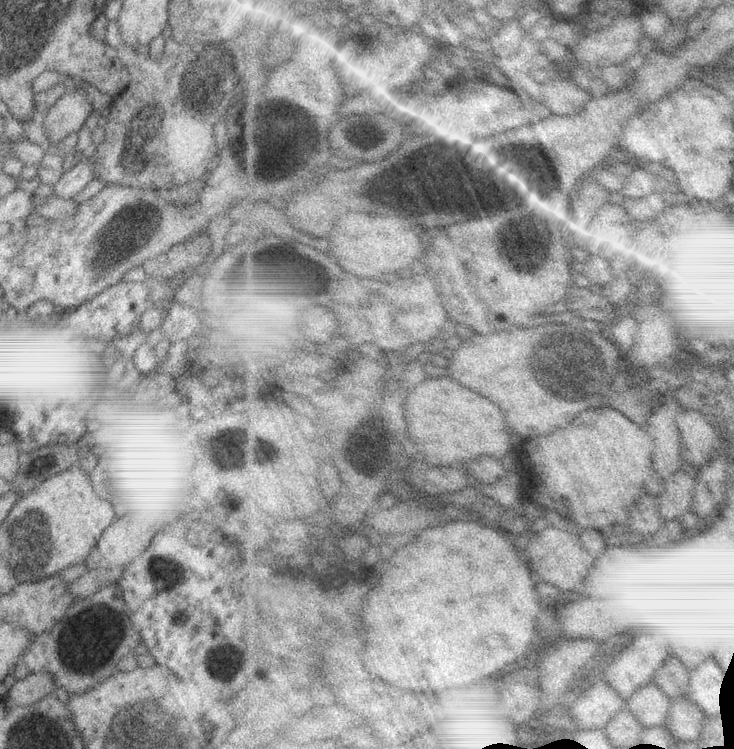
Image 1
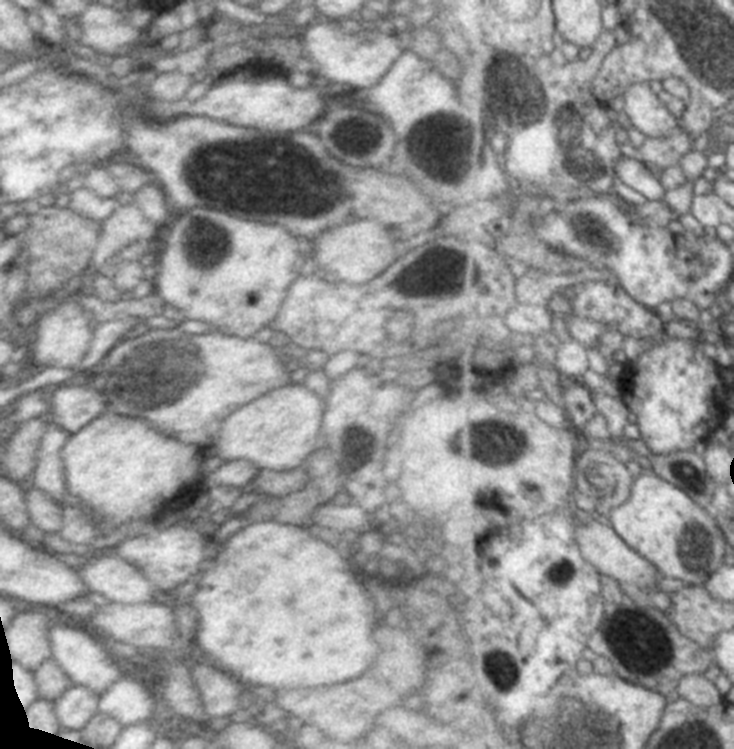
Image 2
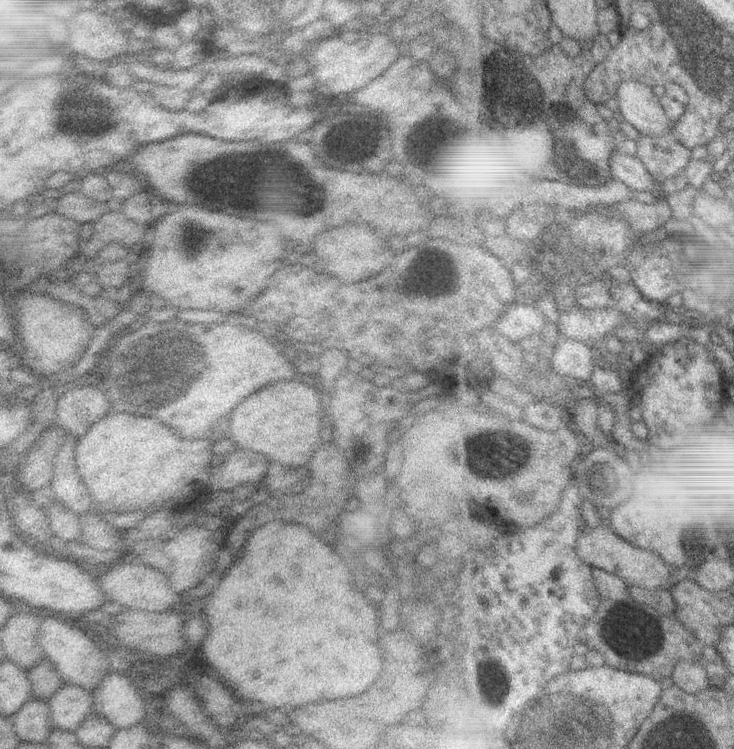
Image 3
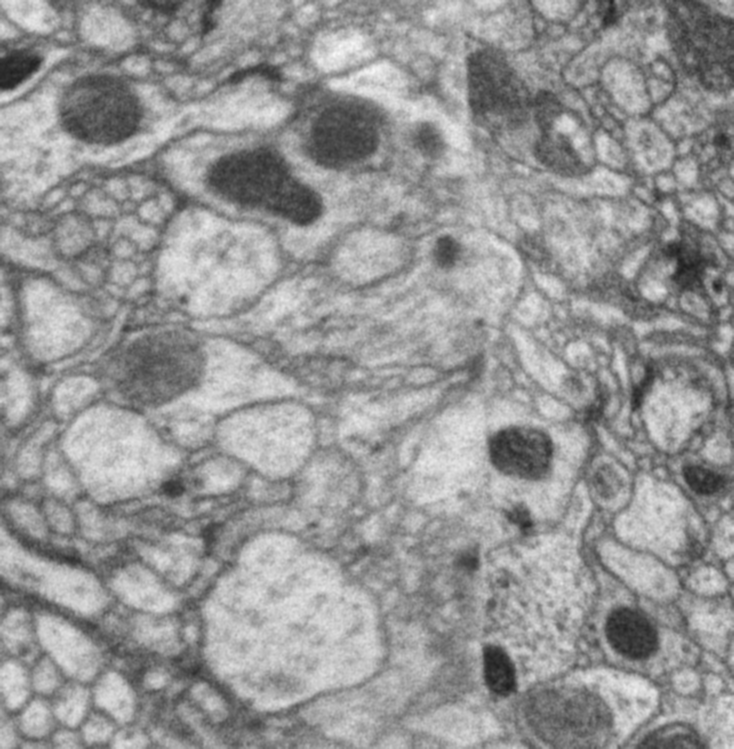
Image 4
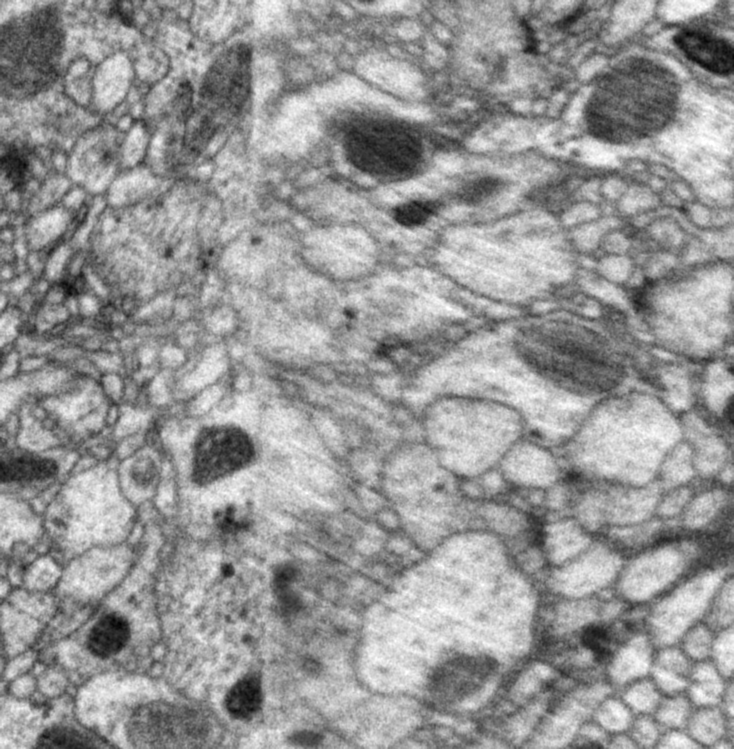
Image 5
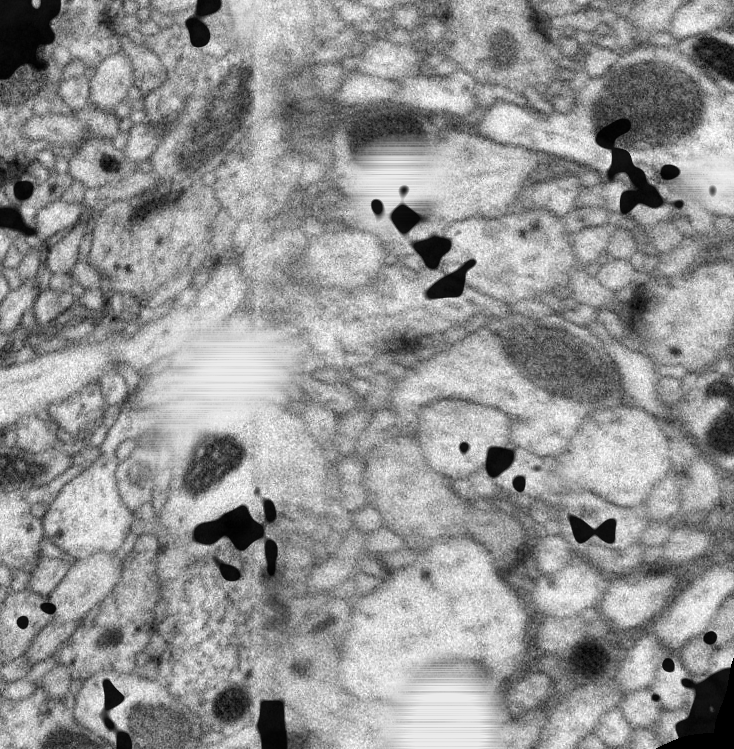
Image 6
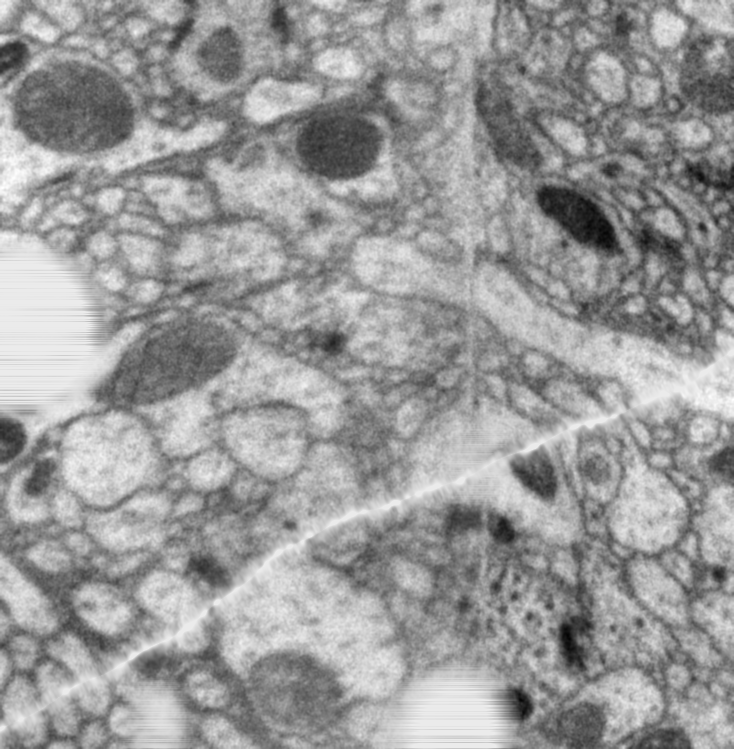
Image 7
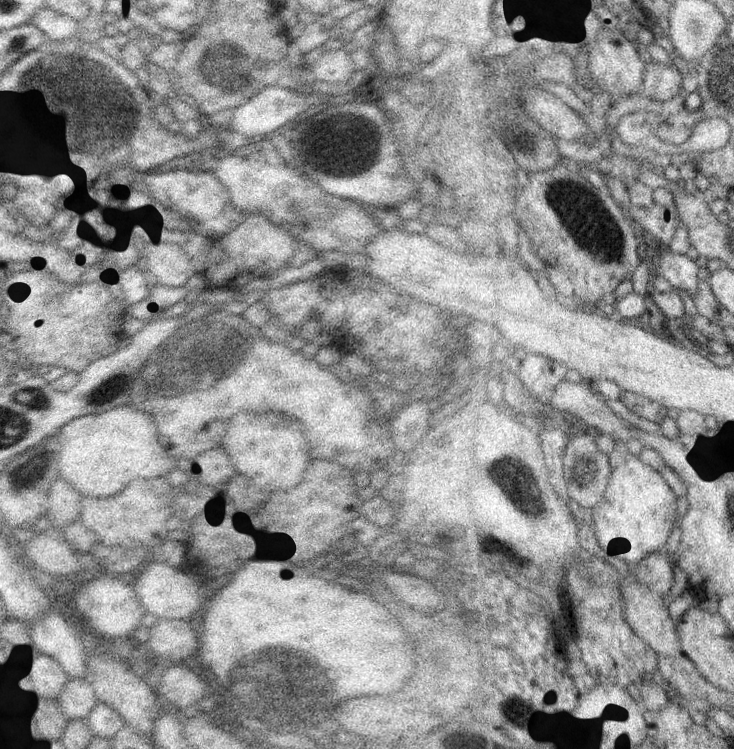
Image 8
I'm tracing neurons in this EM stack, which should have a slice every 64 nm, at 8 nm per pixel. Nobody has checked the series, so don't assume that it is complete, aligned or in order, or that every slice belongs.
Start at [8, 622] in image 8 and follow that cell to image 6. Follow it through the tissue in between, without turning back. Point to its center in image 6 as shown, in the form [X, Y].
[697, 656]

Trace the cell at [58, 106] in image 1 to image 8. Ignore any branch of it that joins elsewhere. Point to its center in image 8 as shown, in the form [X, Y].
[616, 68]

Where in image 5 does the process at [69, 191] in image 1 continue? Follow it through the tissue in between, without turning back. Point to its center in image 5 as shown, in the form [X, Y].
[131, 151]

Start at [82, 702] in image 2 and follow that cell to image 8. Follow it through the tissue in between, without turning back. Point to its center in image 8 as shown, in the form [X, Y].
[49, 679]

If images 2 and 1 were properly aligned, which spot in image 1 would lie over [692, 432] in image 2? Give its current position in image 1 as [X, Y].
[33, 425]

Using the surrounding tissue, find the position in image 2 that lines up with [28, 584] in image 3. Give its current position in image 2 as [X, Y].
[21, 580]

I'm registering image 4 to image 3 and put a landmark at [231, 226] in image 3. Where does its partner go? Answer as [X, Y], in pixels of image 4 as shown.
[232, 234]

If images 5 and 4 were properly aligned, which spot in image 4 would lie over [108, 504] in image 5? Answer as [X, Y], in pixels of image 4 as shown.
[637, 513]

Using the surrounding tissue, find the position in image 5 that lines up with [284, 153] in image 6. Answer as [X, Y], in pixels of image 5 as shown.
[280, 143]

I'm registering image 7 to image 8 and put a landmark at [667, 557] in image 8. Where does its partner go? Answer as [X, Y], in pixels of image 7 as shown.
[679, 550]

